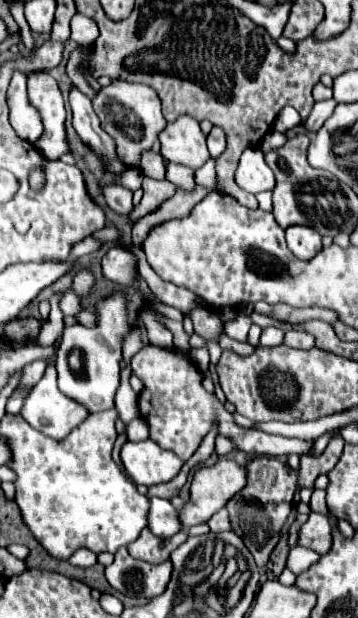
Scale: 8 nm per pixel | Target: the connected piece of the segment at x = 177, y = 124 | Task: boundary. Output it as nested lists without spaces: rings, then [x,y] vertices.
[[[182,115],[174,123],[168,123],[160,133],[160,143],[160,155],[170,163],[198,169],[210,159],[206,135],[200,131],[198,121],[188,115]]]

